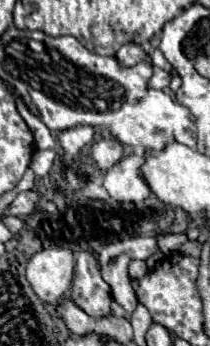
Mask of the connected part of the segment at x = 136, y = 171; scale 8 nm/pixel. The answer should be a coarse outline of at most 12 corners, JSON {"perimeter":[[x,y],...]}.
{"perimeter":[[143,154],[115,164],[103,178],[113,200],[141,202],[149,184],[141,180]]}

